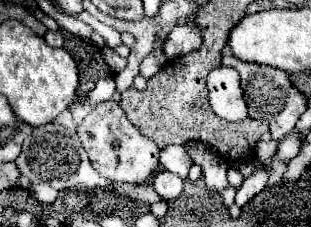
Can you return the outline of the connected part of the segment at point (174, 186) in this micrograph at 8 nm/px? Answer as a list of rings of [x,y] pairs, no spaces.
[[[159,172],[153,180],[155,192],[165,200],[175,200],[183,190],[183,180],[171,172]]]

